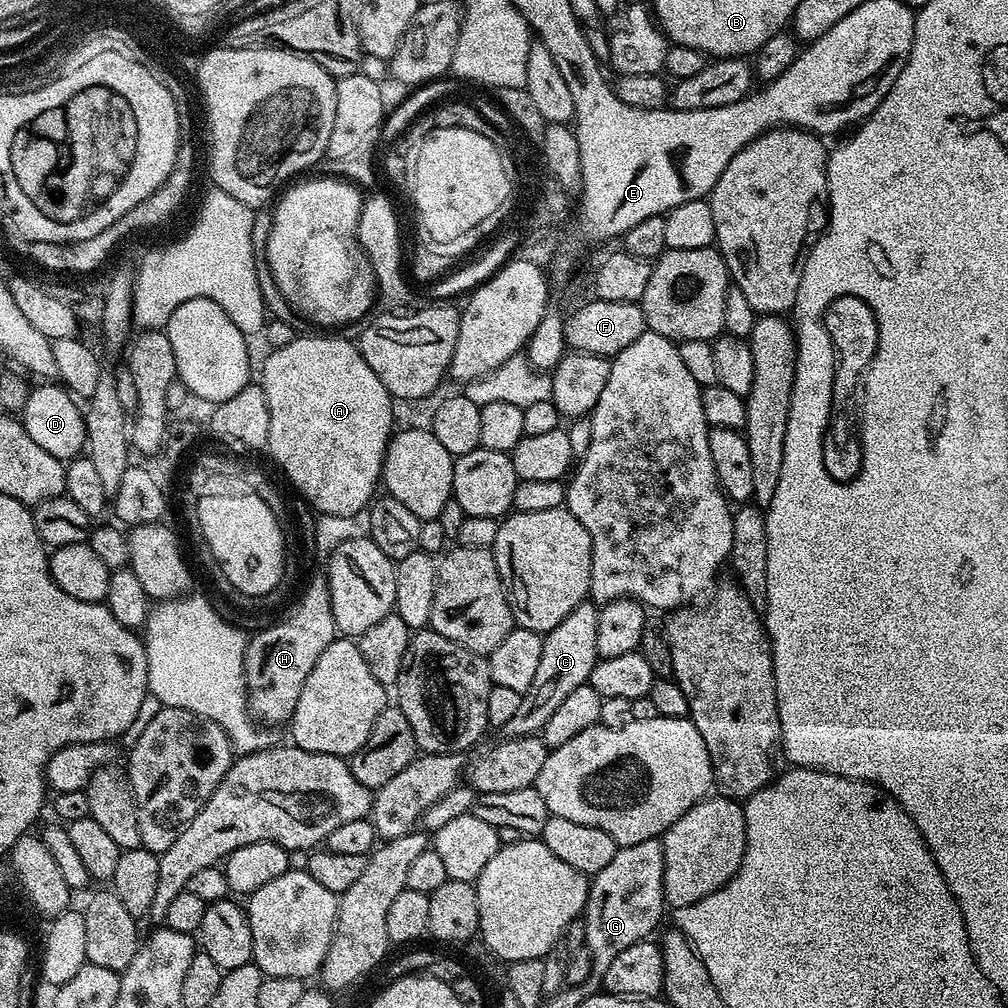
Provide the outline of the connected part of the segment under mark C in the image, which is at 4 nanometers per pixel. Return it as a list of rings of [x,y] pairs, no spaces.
[[[591,602],[574,606],[574,610],[570,614],[566,614],[566,618],[562,618],[562,622],[558,622],[558,626],[554,626],[554,630],[546,633],[542,642],[542,659],[539,660],[538,670],[534,673],[534,682],[530,682],[528,691],[523,693],[522,706],[518,706],[514,718],[510,722],[506,722],[506,726],[502,730],[505,737],[534,736],[543,733],[546,722],[550,722],[550,714],[554,714],[554,710],[558,710],[558,705],[571,692],[578,690],[578,686],[589,683],[591,671],[594,670],[598,661],[596,654],[597,642],[598,608],[597,605]]]

